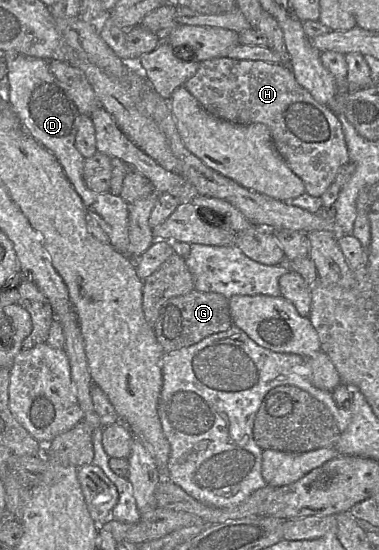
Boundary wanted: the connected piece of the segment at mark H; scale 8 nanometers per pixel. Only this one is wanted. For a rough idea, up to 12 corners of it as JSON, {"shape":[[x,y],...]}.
{"shape":[[227,57],[183,86],[206,111],[262,123],[321,195],[349,162],[337,116],[291,68]]}

